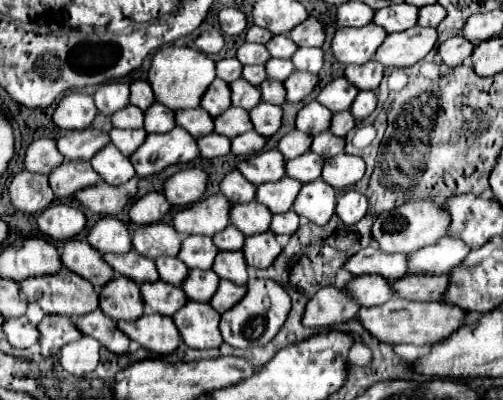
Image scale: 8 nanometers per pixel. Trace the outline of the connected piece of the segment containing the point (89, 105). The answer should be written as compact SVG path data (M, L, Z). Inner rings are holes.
M70 93L66 95L54 111L54 123L60 129L86 129L96 117L96 105L92 95Z

